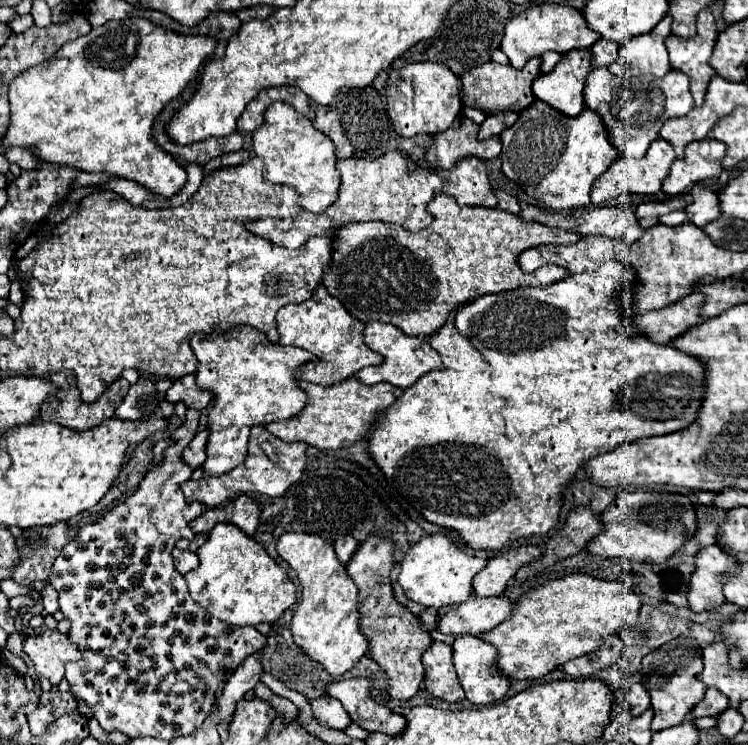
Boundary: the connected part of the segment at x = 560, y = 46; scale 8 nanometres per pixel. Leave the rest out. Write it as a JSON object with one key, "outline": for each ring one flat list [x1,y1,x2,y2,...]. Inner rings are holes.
{"outline":[[537,4,529,6,521,14,513,16,505,26,505,38,501,42,501,50,507,54,511,66,523,68,531,56,541,56,547,50,555,50,565,54,575,48,591,48,601,36,587,28,583,14,565,4]]}

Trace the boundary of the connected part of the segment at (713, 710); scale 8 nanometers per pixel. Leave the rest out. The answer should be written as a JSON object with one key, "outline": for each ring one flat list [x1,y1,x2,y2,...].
{"outline":[[707,688,703,700,701,700,699,704,695,704,695,708,691,710,691,716,693,716,693,718,717,716,717,714,721,714,725,708,729,708,727,696,723,696,717,688]]}

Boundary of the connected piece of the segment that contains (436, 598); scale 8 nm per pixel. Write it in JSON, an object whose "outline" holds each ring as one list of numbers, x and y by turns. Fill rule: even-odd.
{"outline":[[437,532,423,536,417,544,409,548,401,562,399,584,409,600,439,610,441,606,463,604,463,600,473,594,473,576,481,568,485,568,485,564,485,558,469,556,449,534]]}

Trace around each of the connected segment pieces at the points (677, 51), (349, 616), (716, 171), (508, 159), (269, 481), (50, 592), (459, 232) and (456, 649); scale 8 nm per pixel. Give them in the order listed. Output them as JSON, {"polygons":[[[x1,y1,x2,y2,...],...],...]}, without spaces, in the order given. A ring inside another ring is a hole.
{"polygons":[[[709,10,699,12,697,34,693,38,669,36,665,40,671,68,681,70,691,78,691,94,695,106,703,104,707,84,715,74,715,70,709,66,715,40,717,40,717,28,715,28,715,18]],[[285,532,277,542,277,552,283,560,297,570,303,586,301,602,295,606,291,632,297,642,313,660,317,660,333,676,351,670,361,656,369,650,369,640,363,638,359,628,359,590,347,576,347,568,339,562,333,542,321,534]],[[715,138,695,140,685,148,685,158,671,164,669,176,663,182,663,192,679,196,689,192,697,182,717,178,721,174,721,160,727,152,725,144]],[[535,100,529,108,519,112,517,122,501,134,501,142,503,142,501,160,503,160,505,176,517,182,529,196,541,198,539,202,553,210,589,206,591,204,589,192,591,192,593,180,599,178,619,154,617,148,609,142,607,130,603,128,603,120,597,112,585,108,579,116,569,118,569,116,563,116,561,112,553,112,553,108,549,104,543,104,541,100]],[[255,426,251,428,251,436,249,436,249,454,245,458,245,462,221,476,209,476,209,478,203,478,203,480,187,480,181,484,181,490,185,494,187,500,197,500,201,504,207,504,207,506,221,506,221,502,227,502,239,494,247,494,247,492,259,492,259,494,267,494,267,496,281,496,291,484,295,484,303,470,305,470,305,462,307,462,307,456,305,456,305,450,307,450,307,444,303,442,283,442,275,436,263,436,261,438,261,430,263,426],[267,448,273,448,271,452,277,456,277,462,271,460,271,456,267,454]],[[45,586,43,590,41,590,41,596,43,596,43,606,45,606,45,610,49,612,49,614,53,614,57,608,59,608,59,604,57,604,57,592,53,590,53,586]],[[437,194,435,200,431,200,429,210,435,214,431,226,427,226,423,232,407,232,405,228,399,228,397,224,383,224,383,222,367,222,367,224,345,224,339,234,335,236,333,244,333,262,327,274,323,276,323,286,343,302,343,306,359,320,371,322,387,322,409,336,431,336,435,334,447,320,447,316,457,310,459,306,465,306,473,302,475,298,483,294,495,294,511,288,523,286,547,286,553,282,563,280,569,276,565,268,545,264,543,268,537,268,531,274,523,274,519,268,519,254,539,246,539,244,556,243,571,244,581,238,581,234,547,228,539,222,525,222,519,216,499,210,499,208,483,208,483,206,459,206,453,196]],[[457,636,457,640,453,642,453,658,455,658,455,670,459,682,469,702,477,706,485,706,501,700,507,694,511,680,503,676,497,666,497,650,493,644,485,642,481,636]]]}

